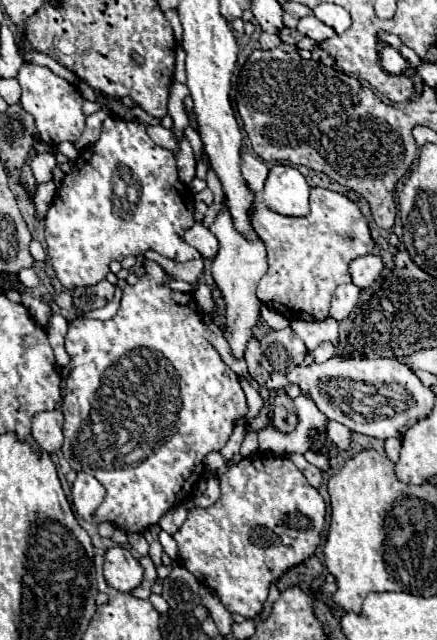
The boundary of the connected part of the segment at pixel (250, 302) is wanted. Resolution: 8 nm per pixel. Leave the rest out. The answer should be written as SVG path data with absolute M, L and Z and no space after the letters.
M227 206L217 216L215 224L211 226L211 232L215 232L215 238L221 244L219 254L213 260L213 280L221 290L221 300L223 300L223 310L225 310L225 326L229 330L231 354L241 360L245 346L247 346L249 338L253 336L253 328L259 320L261 302L255 296L255 288L257 288L259 280L263 278L263 274L267 272L265 248L263 248L261 240L247 242L247 240L243 240L243 236L239 236L239 232L235 232L235 228L231 224L231 216L227 216Z

